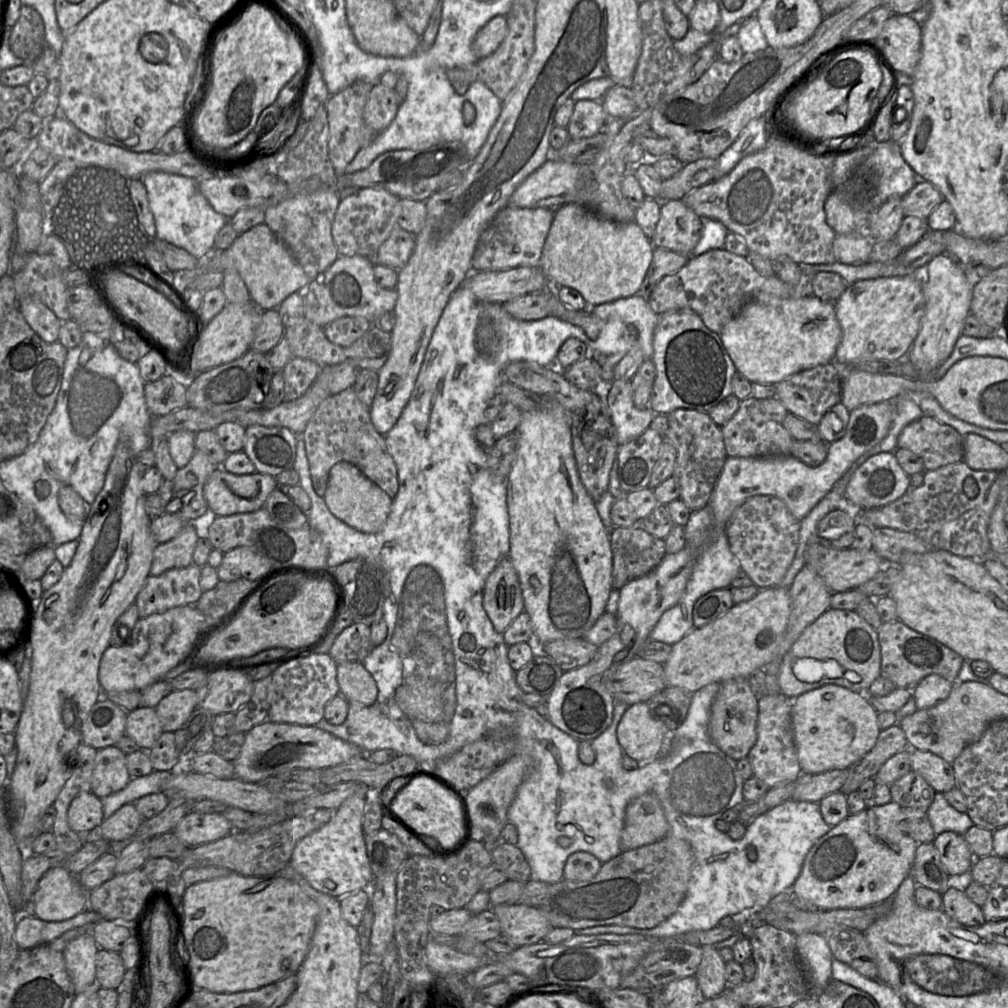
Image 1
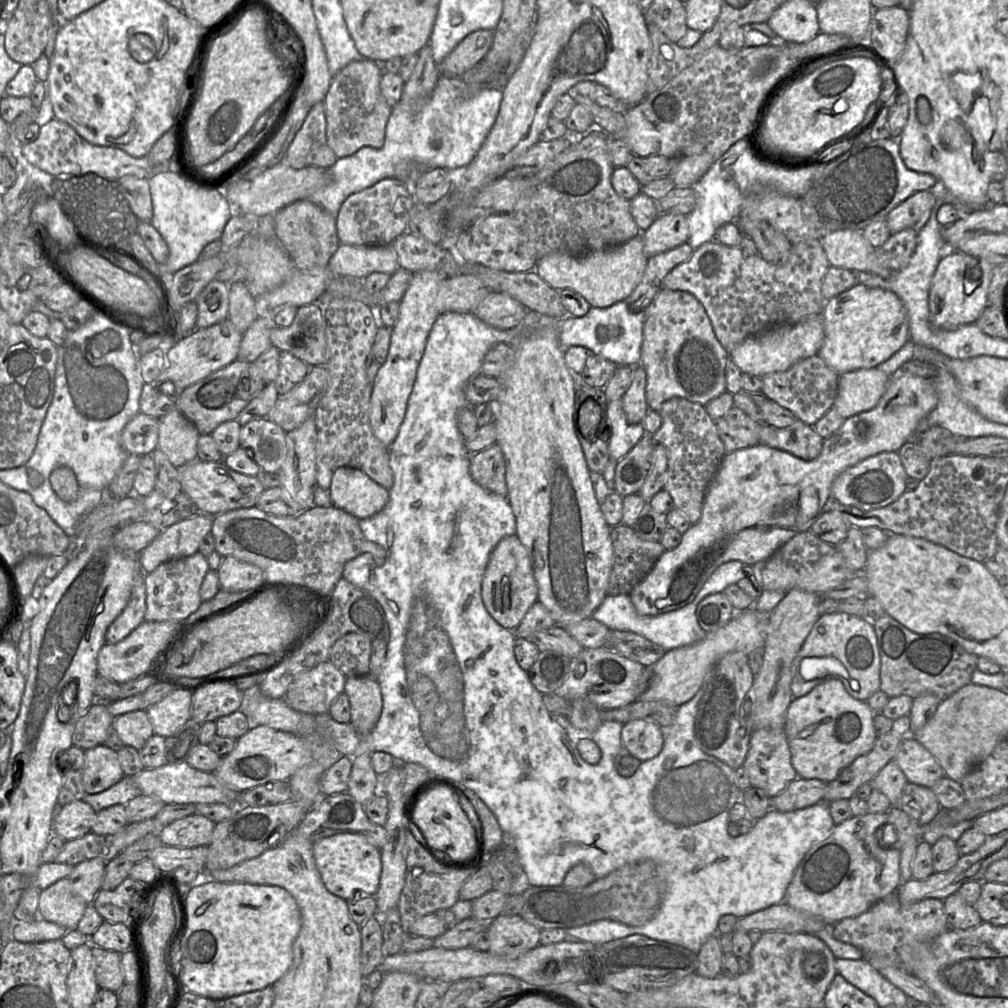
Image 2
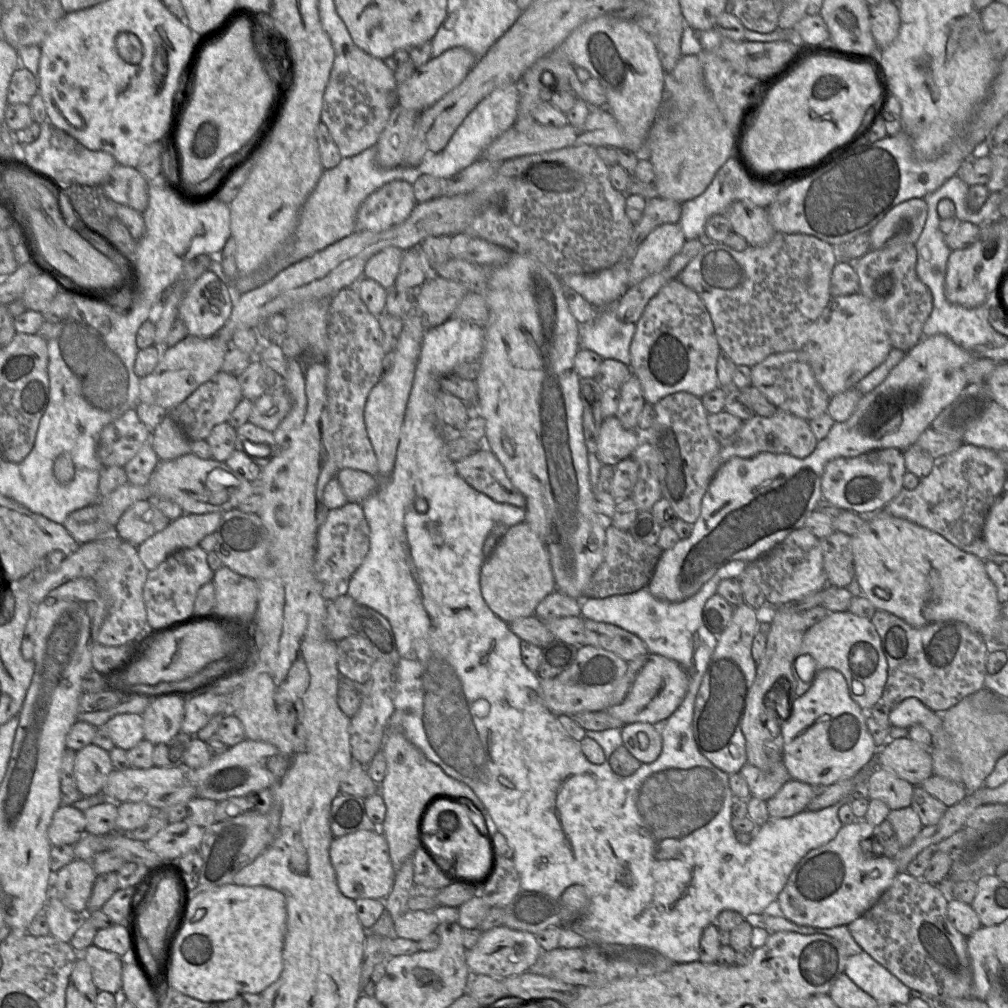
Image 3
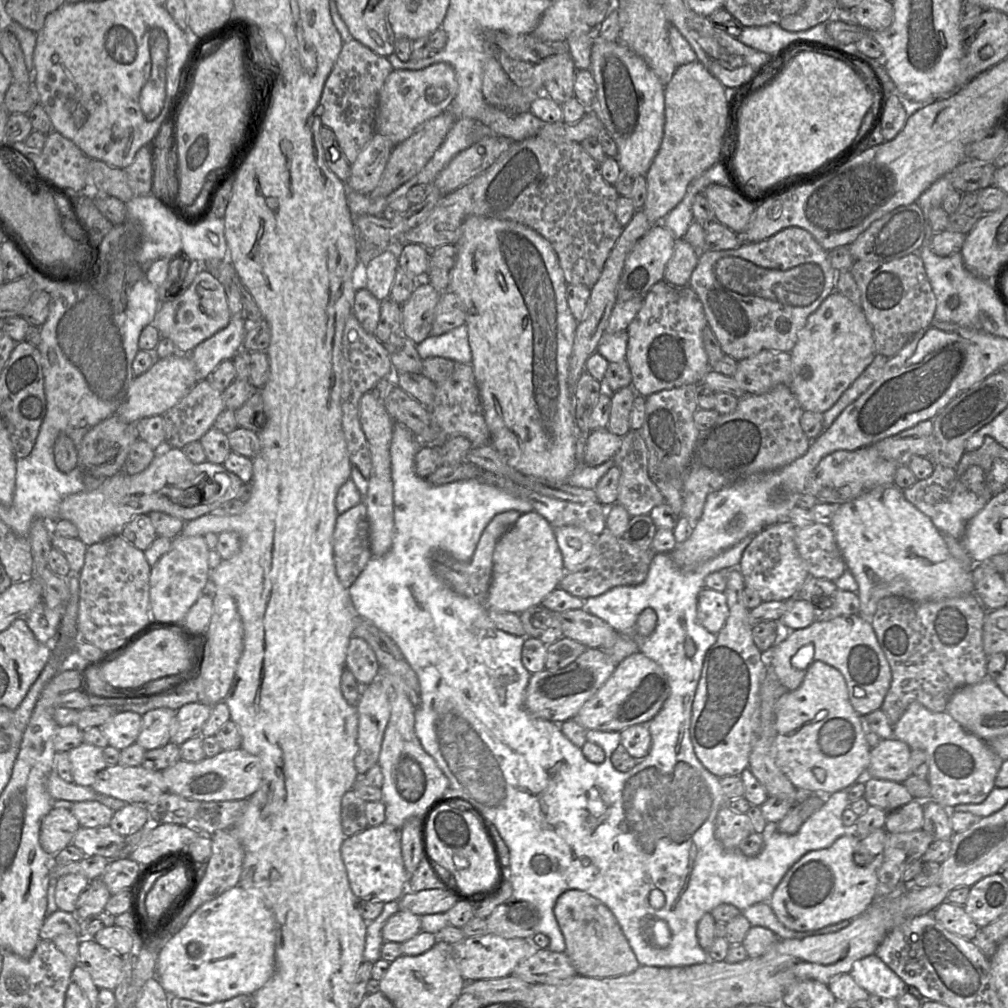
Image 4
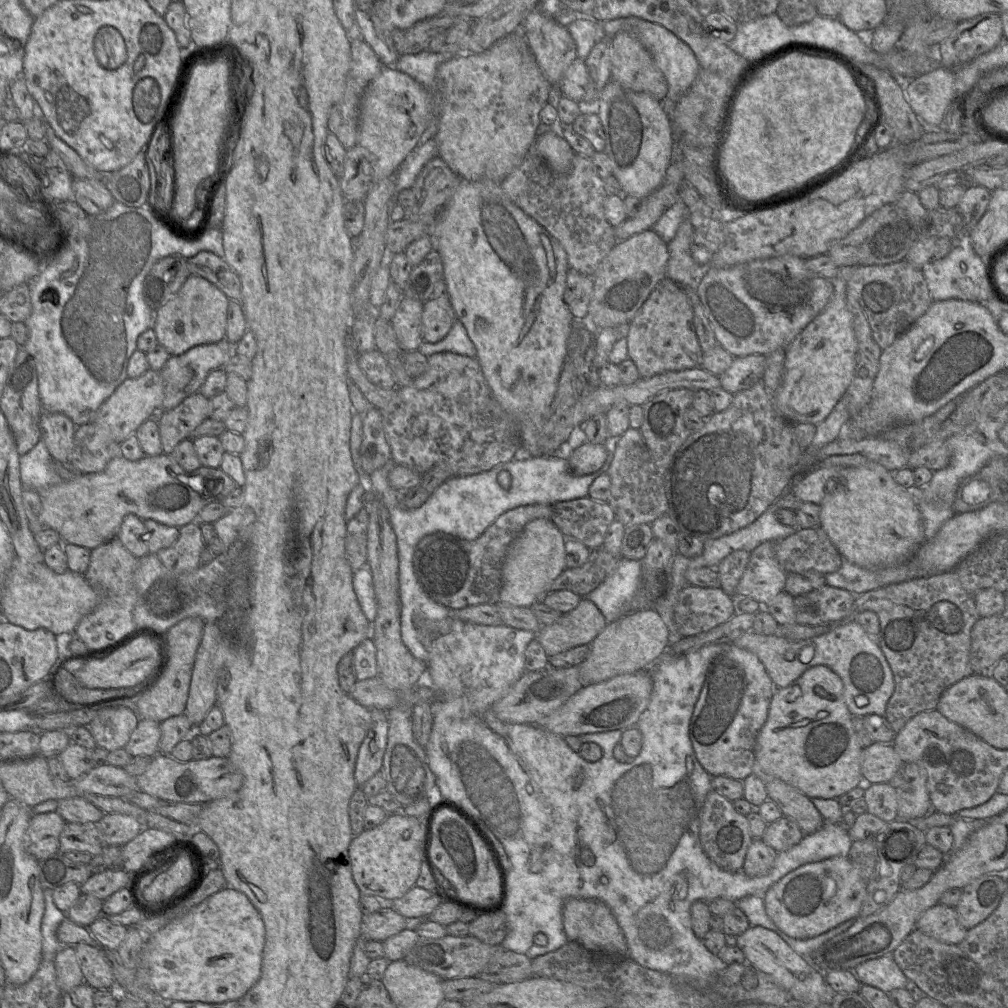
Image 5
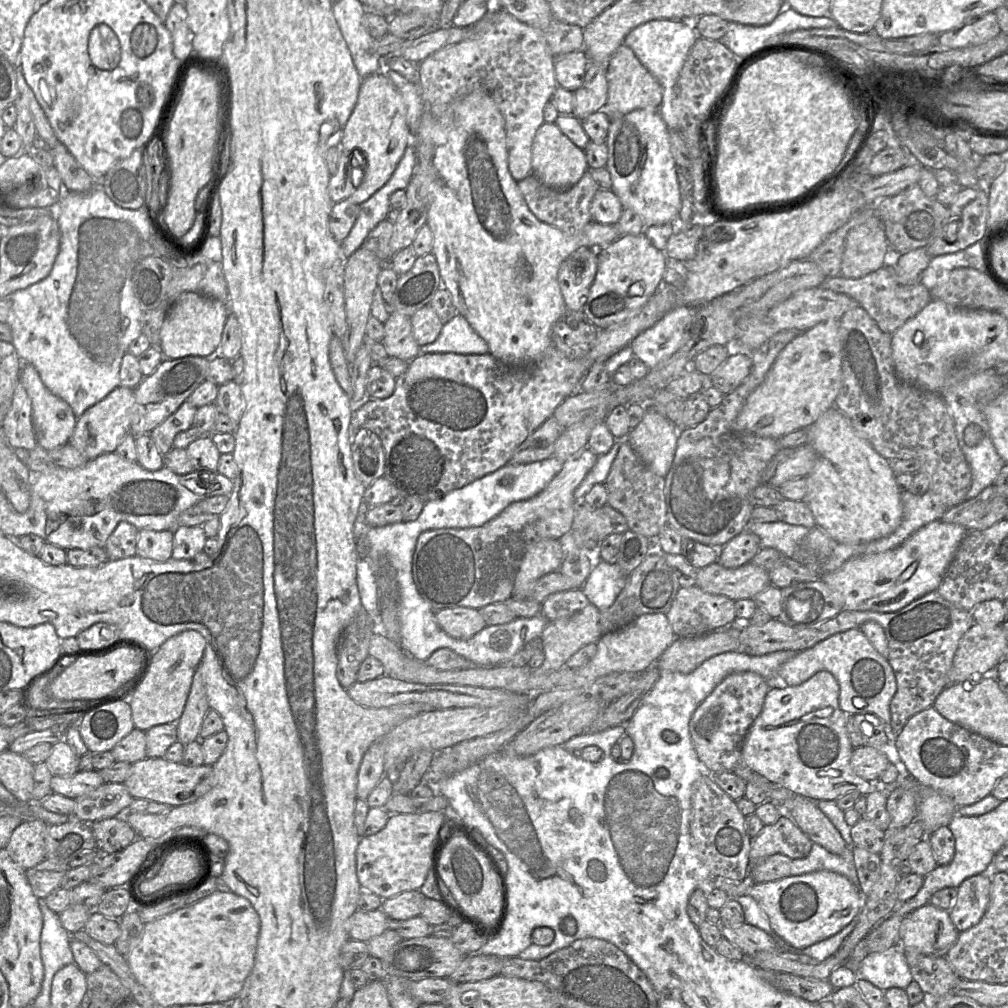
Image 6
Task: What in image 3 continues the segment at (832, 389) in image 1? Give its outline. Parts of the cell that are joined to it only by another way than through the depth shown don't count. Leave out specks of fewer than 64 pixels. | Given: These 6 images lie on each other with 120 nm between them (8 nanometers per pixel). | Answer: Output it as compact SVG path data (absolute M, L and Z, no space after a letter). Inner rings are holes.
M803 350L770 355L751 367L751 378L752 386L780 410L806 421L811 421L827 412L831 397L815 379Z

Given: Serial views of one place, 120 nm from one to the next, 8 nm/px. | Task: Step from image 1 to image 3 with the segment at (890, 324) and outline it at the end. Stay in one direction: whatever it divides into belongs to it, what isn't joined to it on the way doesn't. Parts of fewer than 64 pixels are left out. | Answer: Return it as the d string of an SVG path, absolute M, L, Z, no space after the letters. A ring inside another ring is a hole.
M862 293L834 296L810 327L803 350L815 379L833 397L854 387L881 365L892 349L881 311Z

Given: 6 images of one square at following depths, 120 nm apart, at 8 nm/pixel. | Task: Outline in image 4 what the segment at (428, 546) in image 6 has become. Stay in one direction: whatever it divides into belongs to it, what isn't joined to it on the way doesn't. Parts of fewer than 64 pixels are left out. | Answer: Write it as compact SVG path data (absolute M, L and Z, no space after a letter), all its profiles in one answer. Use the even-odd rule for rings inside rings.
M607 428L590 431L585 448L585 463L597 466L612 460L622 443L622 437ZM515 510L495 515L483 530L473 556L469 561L458 561L444 550L430 554L430 565L434 573L457 594L486 604L493 571L493 552L498 540L506 533L522 514Z

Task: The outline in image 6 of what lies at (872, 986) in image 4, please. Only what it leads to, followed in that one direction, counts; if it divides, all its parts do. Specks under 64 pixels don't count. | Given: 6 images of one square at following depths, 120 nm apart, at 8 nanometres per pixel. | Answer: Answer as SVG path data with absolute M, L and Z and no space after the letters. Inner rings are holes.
M900 946L869 954L857 968L850 967L857 974L857 981L863 978L883 991L893 987L905 989L913 980L904 949Z

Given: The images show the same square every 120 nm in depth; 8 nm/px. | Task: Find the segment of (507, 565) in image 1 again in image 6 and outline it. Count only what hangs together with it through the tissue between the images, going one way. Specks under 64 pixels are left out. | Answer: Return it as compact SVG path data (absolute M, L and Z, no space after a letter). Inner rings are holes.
M543 539L530 543L517 571L511 597L528 599L537 580L559 570L564 550L558 539Z

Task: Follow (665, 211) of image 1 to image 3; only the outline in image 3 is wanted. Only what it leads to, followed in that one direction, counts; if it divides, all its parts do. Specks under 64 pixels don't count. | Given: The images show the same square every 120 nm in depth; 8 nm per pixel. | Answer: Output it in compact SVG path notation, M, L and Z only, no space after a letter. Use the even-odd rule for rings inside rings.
M666 223L656 227L639 245L630 262L629 286L662 272L681 251L685 242L685 235L678 223Z

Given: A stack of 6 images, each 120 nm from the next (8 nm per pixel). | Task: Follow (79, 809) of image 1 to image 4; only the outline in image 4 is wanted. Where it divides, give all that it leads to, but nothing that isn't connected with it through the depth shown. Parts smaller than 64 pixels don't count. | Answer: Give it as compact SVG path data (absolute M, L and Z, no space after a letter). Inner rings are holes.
M52 808L41 822L39 841L50 856L56 855L72 843L80 824L67 808Z

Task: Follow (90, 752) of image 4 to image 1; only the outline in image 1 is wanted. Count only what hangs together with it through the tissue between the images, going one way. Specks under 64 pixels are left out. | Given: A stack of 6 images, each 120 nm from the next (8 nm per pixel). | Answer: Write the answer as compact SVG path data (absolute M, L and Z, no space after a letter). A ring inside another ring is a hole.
M116 746L98 750L91 780L91 791L103 798L127 786L131 780L126 762L127 755Z

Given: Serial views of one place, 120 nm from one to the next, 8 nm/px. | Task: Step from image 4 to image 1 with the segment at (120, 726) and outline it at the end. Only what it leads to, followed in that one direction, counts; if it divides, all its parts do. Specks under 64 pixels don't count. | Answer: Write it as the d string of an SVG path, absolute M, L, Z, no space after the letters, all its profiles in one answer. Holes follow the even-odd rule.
M138 707L127 713L126 736L148 751L162 735L162 723L153 707Z

